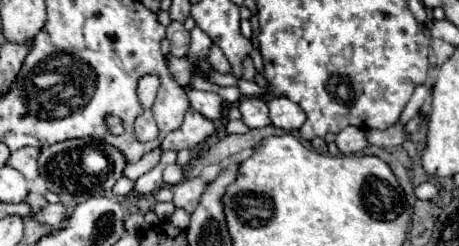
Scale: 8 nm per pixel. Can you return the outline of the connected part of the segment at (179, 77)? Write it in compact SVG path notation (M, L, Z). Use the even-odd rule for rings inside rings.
M168 55L168 69L170 69L170 73L172 73L172 77L182 85L182 87L188 87L190 85L190 79L192 79L192 75L194 73L190 73L190 61L186 59L186 57L182 57L182 59L178 59L178 57L172 57L172 55Z

